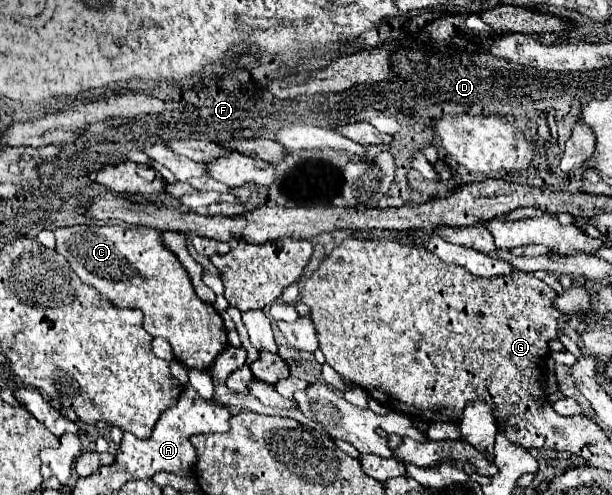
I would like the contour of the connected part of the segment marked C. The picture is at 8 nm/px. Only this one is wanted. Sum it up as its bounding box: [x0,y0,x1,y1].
[53,222,227,370]

